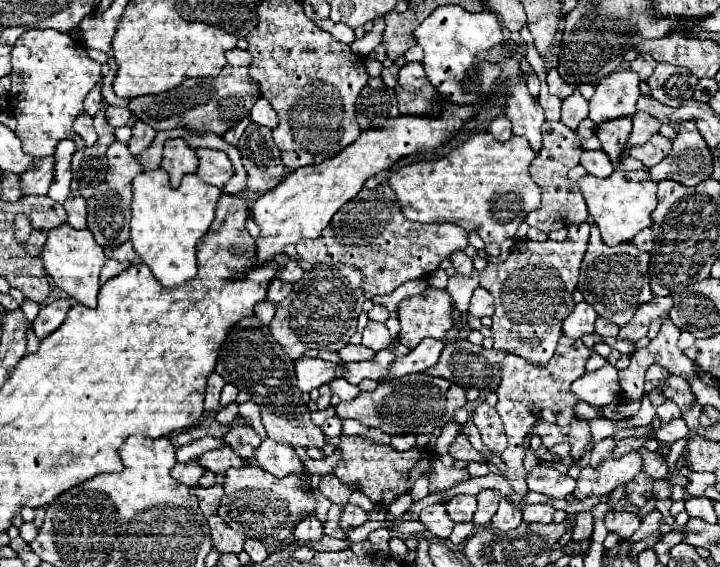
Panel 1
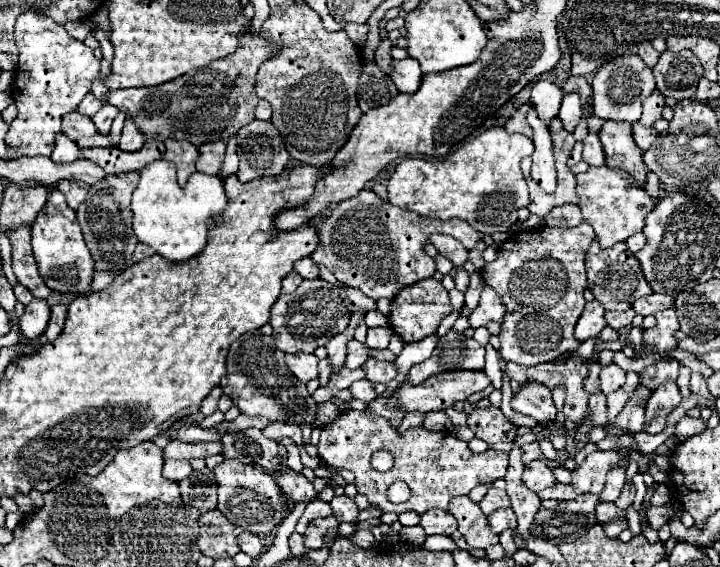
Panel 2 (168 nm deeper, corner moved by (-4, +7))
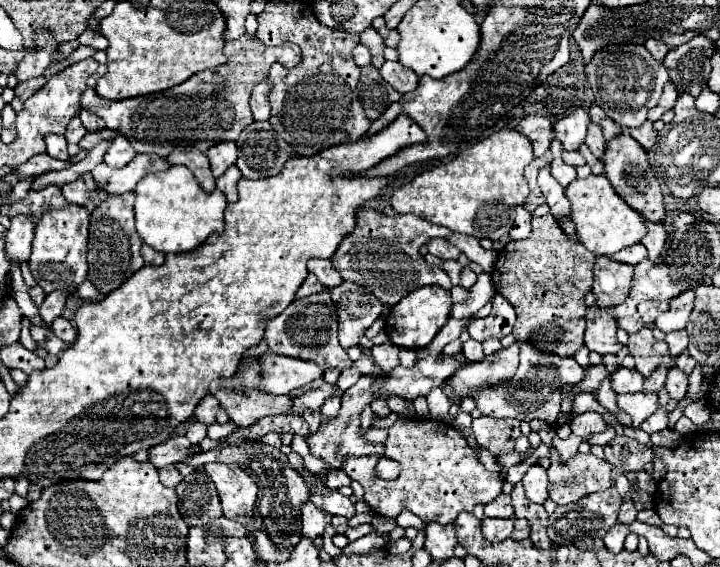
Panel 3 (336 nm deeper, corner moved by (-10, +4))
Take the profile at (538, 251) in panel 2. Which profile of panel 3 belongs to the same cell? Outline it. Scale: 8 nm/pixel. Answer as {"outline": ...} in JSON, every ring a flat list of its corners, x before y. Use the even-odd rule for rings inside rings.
{"outline":[[552,214,540,218,532,216,532,234,526,240,508,242,498,254,492,272,496,290,516,308,518,320,514,336,518,342,528,340,542,352,562,358,574,356,582,344,598,354,618,354,622,350,622,344,616,338,616,320,610,318,606,310,588,310,586,314,584,294,592,290,594,264,596,256,590,254,582,242,570,242]]}

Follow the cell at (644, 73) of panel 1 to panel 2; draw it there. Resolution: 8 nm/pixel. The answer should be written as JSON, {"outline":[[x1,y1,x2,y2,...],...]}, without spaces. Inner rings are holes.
{"outline":[[644,41,644,43,640,43,640,47,638,47,638,55,640,55,640,59,648,65,648,67,654,67,656,63,658,63,658,51,648,43,648,41]]}

